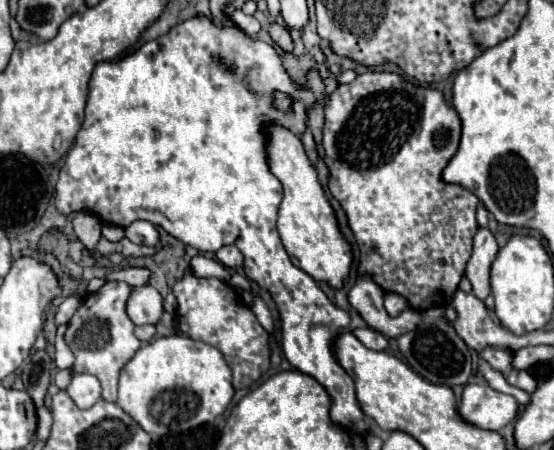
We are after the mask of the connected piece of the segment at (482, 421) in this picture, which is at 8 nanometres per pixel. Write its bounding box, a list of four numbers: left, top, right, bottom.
[458,383,520,431]

